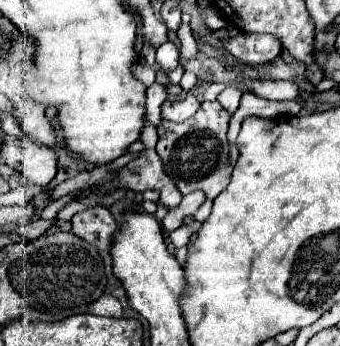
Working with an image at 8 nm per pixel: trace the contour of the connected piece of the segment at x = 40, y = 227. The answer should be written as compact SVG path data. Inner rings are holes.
M34 219L30 225L18 227L18 233L22 233L28 239L38 239L40 235L44 235L48 231L48 227L52 227L56 221L46 221L46 219Z

